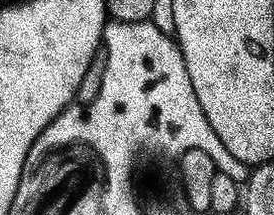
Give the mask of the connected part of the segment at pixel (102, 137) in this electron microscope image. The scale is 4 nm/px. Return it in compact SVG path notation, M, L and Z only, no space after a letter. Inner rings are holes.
M117 19L104 27L101 47L103 51L93 64L96 70L103 70L99 92L88 103L72 102L39 134L41 147L47 150L43 159L49 170L55 171L63 163L65 170L79 175L83 162L100 163L104 173L101 179L108 187L135 187L133 169L141 152L179 147L180 152L205 149L213 157L216 172L233 177L237 184L246 183L247 164L233 157L209 125L209 117L205 117L201 101L193 93L181 49L172 36L161 33L150 21Z

